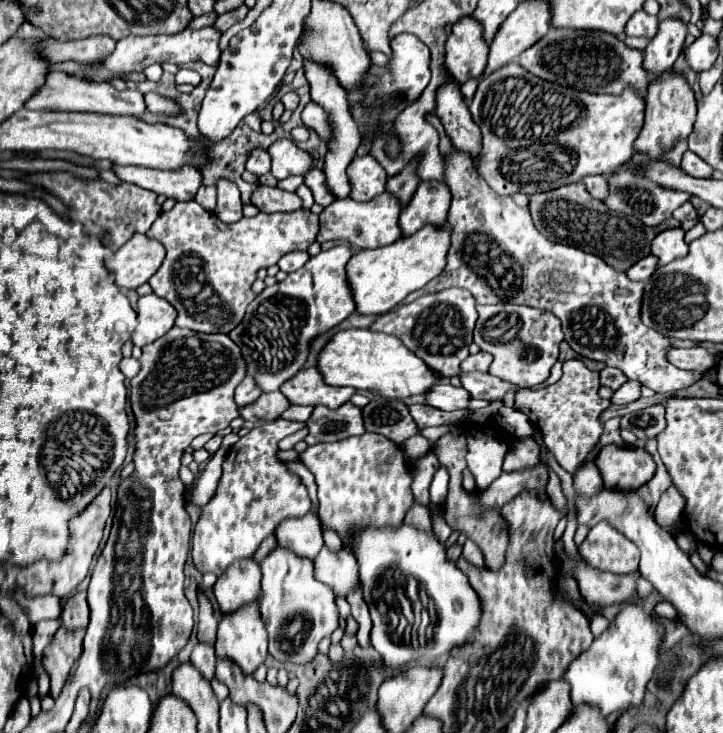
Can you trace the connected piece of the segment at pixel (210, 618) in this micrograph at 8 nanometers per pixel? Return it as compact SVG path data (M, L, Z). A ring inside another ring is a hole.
M197 587L197 599L199 599L199 629L197 629L197 637L199 637L199 641L205 641L205 643L213 645L215 633L217 633L215 609L213 609L211 601L207 599L207 595L201 591L201 587Z

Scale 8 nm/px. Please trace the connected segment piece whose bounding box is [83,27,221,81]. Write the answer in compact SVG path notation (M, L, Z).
M215 27L183 29L183 31L173 33L173 35L147 35L147 37L129 35L129 37L117 41L117 47L115 47L111 57L99 59L103 65L99 65L95 69L95 73L83 75L83 77L93 79L93 81L107 81L111 77L119 77L121 73L143 71L151 63L175 63L175 65L181 65L181 63L189 63L189 61L203 61L207 65L217 65L219 63L219 55L221 55L219 39L221 39L221 31L215 29Z

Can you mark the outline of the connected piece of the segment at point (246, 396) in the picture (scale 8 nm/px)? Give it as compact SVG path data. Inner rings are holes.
M245 377L239 387L235 389L235 403L237 407L245 407L251 405L257 397L259 397L259 389L255 389L255 381L251 381L251 377Z

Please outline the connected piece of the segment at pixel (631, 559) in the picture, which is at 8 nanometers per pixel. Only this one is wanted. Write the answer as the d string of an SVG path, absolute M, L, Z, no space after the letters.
M607 521L591 527L589 535L579 545L579 555L595 569L619 575L633 573L639 565L639 551L633 541Z

